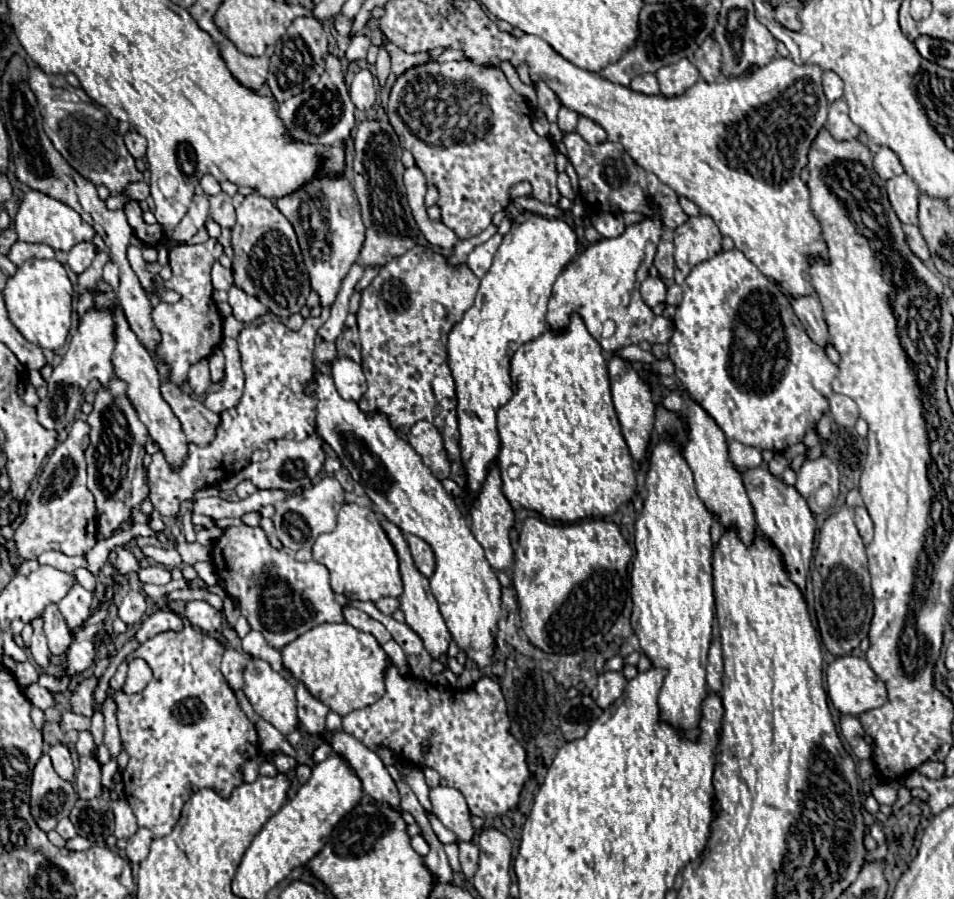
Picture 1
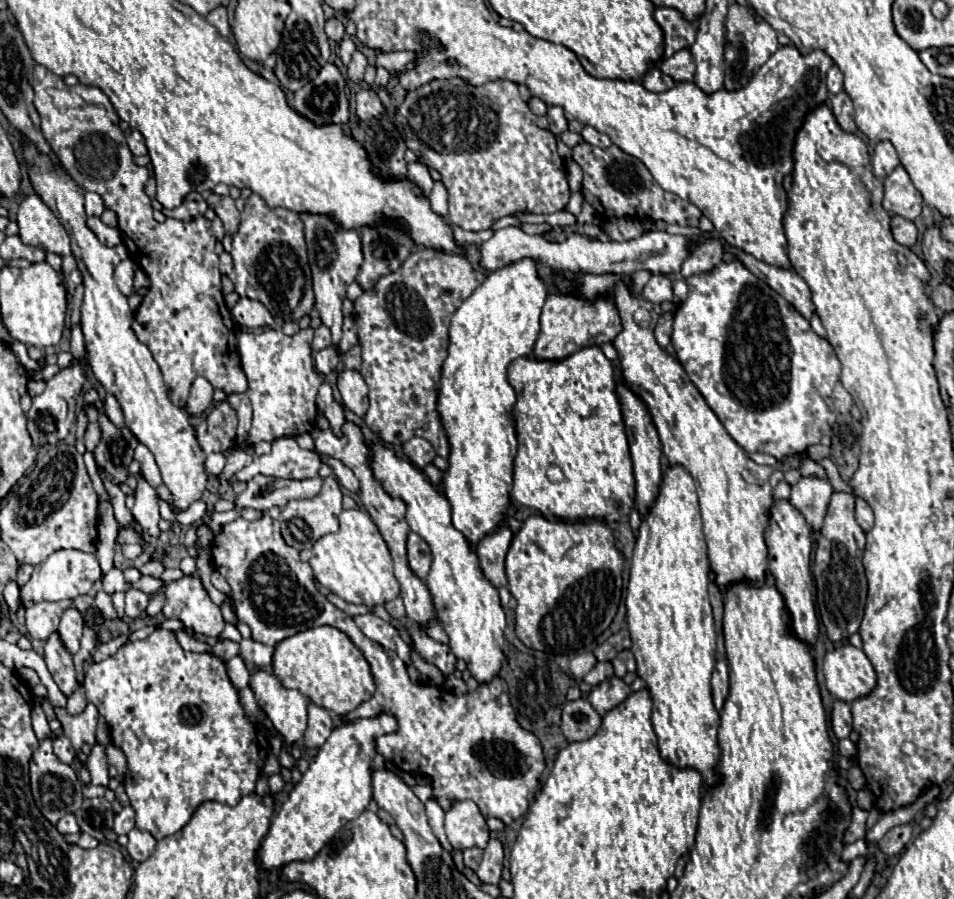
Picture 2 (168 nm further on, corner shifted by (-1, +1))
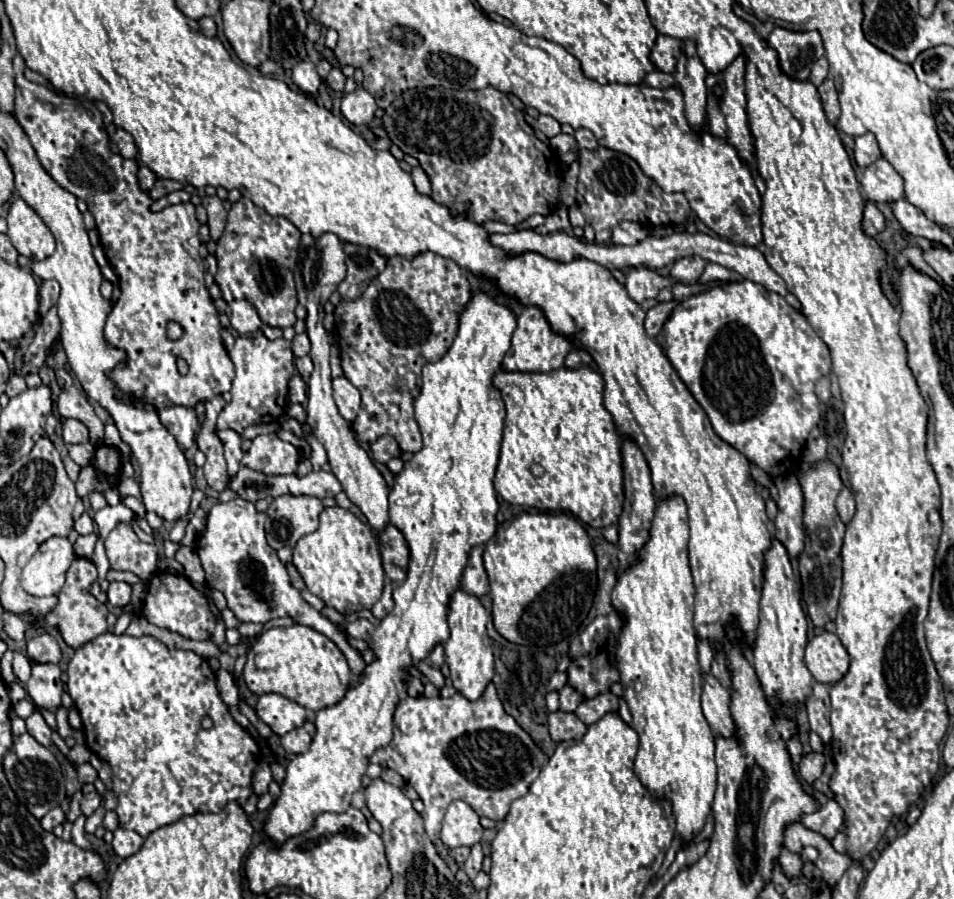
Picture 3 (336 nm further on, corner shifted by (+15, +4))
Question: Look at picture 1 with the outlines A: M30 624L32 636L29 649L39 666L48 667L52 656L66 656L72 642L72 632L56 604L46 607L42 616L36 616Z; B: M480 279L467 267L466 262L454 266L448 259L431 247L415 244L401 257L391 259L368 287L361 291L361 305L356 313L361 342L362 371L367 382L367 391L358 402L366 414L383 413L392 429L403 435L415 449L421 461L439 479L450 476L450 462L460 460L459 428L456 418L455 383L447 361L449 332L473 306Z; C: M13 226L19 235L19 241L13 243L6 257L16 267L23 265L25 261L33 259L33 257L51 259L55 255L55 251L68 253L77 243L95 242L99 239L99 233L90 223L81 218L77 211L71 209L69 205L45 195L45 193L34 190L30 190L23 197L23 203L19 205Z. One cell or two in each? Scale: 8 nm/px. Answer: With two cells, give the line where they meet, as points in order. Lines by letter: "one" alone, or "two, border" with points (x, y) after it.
A: two, border (42, 616), (42, 629), (47, 650), (51, 656)
B: two, border (404, 436), (420, 419), (432, 422), (442, 438), (446, 457), (450, 461)
C: two, border (19, 241), (44, 243), (55, 250)

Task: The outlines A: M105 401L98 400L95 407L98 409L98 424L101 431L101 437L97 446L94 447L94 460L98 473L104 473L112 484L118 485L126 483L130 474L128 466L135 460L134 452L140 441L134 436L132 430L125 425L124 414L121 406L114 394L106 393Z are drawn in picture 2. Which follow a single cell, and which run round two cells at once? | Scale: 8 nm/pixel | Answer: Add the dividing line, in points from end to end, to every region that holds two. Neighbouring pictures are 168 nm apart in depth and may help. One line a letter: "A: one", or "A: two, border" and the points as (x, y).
A: two, border (105, 401), (104, 408), (109, 418), (120, 427), (124, 425)

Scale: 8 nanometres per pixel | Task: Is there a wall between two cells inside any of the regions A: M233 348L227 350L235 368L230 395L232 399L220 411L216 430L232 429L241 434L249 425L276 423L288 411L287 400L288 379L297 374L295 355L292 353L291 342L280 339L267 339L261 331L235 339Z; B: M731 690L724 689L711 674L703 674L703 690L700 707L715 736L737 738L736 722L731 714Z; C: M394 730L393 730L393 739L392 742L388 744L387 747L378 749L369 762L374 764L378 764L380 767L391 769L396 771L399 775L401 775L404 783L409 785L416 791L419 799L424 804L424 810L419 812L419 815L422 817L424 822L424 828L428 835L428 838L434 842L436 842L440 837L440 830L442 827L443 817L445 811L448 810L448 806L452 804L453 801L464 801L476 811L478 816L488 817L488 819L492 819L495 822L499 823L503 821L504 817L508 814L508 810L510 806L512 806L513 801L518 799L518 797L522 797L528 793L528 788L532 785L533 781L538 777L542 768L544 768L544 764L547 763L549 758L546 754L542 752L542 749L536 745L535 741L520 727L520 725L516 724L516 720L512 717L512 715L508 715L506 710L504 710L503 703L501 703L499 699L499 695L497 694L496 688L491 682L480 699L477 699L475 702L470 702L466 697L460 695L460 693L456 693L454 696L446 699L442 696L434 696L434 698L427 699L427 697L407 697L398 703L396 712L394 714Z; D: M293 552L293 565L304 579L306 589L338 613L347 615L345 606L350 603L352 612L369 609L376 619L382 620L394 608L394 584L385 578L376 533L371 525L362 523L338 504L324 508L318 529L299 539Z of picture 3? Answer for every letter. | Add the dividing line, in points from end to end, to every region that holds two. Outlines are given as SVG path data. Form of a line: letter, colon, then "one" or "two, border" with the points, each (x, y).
A: one
B: one
C: one
D: two, border (386, 579), (383, 582), (381, 594), (371, 607), (371, 610)

